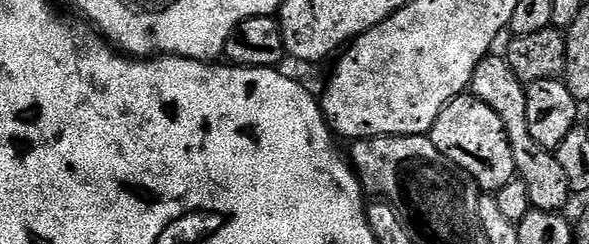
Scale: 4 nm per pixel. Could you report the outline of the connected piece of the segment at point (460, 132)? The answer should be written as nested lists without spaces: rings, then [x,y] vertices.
[[[466,92],[458,98],[452,98],[443,112],[439,112],[439,120],[435,120],[433,129],[427,136],[435,144],[435,148],[439,148],[442,156],[454,166],[467,171],[482,191],[502,190],[517,174],[517,165],[503,120],[499,120],[497,113],[483,104],[483,100],[474,98],[472,93]]]

